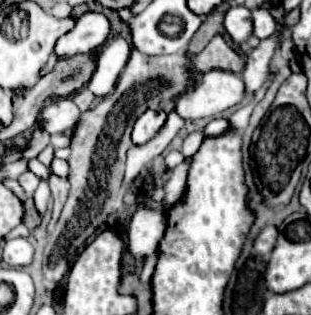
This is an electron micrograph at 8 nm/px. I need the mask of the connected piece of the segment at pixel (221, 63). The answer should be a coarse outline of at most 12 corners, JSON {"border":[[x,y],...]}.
{"border":[[215,36],[195,58],[195,68],[241,72],[243,58]]}

